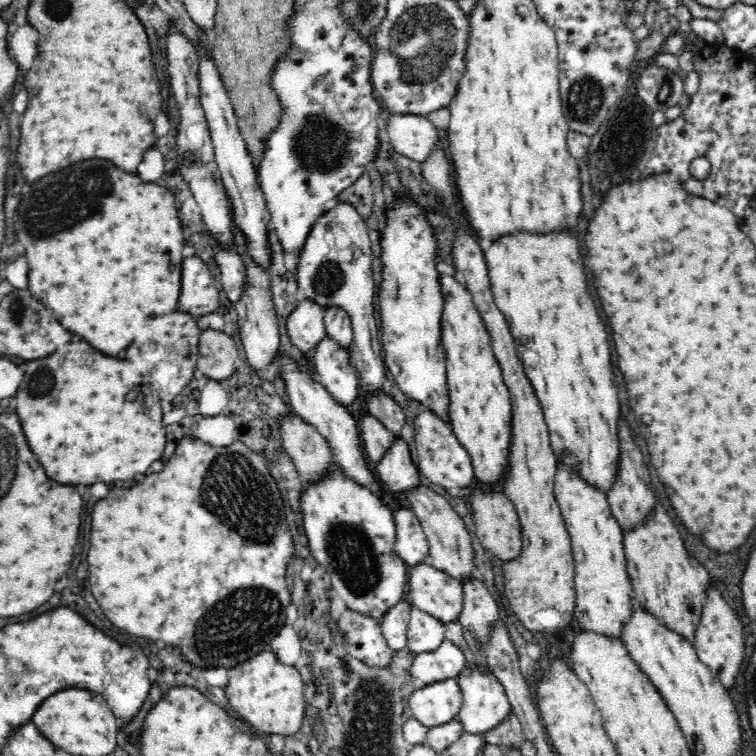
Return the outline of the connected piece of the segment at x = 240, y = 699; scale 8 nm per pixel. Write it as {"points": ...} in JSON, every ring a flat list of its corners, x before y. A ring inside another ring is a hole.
{"points":[[260,652,248,662,230,670,230,682,226,686,230,706,252,728,266,734,292,736,300,730,304,720,304,682,296,668,286,666,274,652]]}

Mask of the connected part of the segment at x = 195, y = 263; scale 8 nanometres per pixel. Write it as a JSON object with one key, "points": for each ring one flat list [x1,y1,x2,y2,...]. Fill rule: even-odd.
{"points":[[198,256,182,262,182,296,178,310,193,317,208,315,220,306,218,289,208,267]]}

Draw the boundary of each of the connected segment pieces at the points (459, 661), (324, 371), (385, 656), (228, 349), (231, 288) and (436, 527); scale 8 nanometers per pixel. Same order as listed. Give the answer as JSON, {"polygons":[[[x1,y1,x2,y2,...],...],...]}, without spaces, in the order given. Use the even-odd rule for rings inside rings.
{"polygons":[[[446,639,434,652,422,652,412,658,410,668,414,680,421,686,457,678,466,664,464,653]],[[327,334,322,342,314,348,314,356,310,358,312,370,316,380,325,386,330,396,341,405,350,405,360,396,359,392,359,375,357,370,352,366,349,359,347,348,338,346]],[[346,609,336,620,346,652,368,666,388,666,393,650,383,637,380,622]],[[208,328,200,333,196,368,202,372,204,381,210,378,223,384,228,383,235,372,236,358,236,343,224,331]],[[217,242,214,252,223,289,235,305,246,290,246,265,236,250,224,250]],[[418,486,409,490,407,500,410,502,410,509,415,513,421,522,427,542,429,545,429,563,448,573,452,578,464,580,474,576,475,561,472,538,462,517,452,508,452,505,432,488]]]}

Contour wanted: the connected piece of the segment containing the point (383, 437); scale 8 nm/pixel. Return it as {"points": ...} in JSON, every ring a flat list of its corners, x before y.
{"points":[[369,414,359,424,363,451,369,460,377,463,390,450,395,437,380,420]]}

